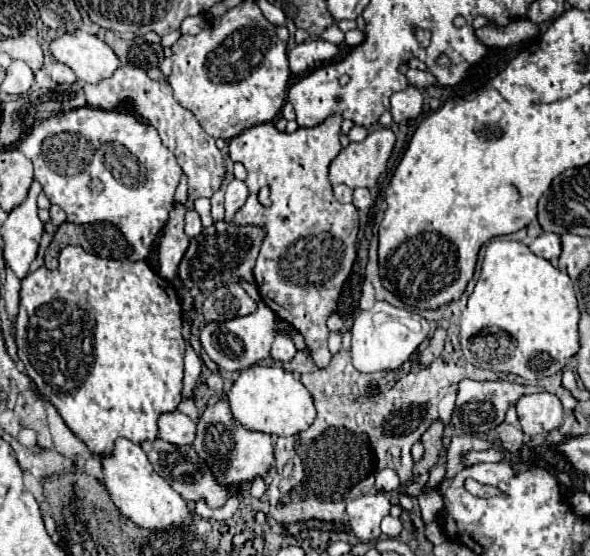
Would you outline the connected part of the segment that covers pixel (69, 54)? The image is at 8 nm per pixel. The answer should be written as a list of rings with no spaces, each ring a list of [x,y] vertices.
[[[84,30],[62,34],[50,42],[52,56],[70,66],[80,82],[96,84],[120,68],[120,60],[112,48]]]

